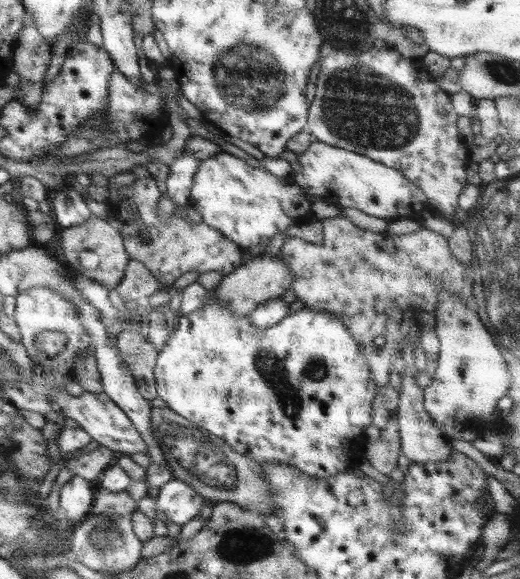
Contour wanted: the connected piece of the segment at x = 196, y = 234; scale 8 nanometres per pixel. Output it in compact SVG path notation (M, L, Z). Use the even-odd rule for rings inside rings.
M135 168L127 186L119 189L118 194L111 195L107 204L115 215L115 225L124 238L128 257L140 260L163 286L169 286L163 292L172 292L173 282L189 270L200 273L216 270L227 275L247 260L238 244L208 224L188 223L175 215L168 220L160 220L157 205L161 195L156 180L149 178L149 172L145 168Z

